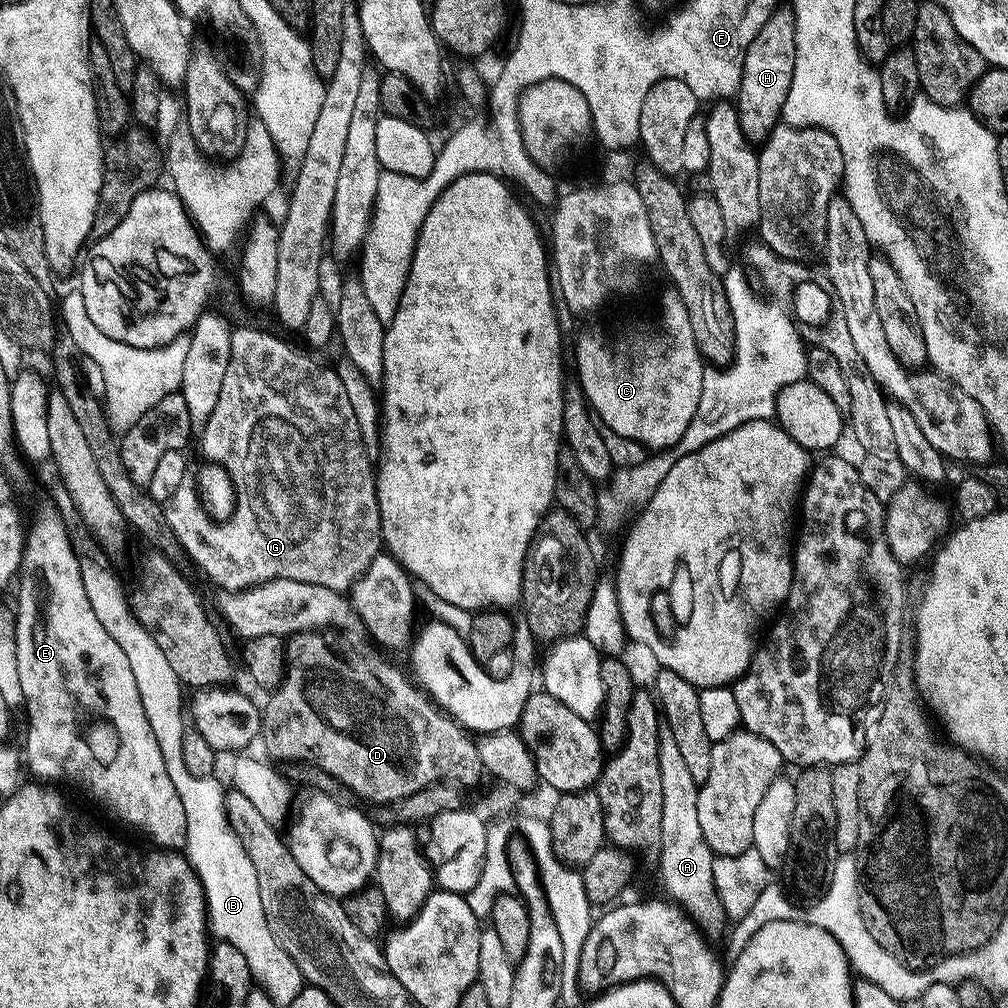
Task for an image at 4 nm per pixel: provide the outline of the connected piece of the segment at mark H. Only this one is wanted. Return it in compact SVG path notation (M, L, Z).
M781 6L770 14L770 18L766 18L766 26L762 26L754 42L750 42L742 66L740 91L734 97L742 134L746 134L753 146L763 144L776 125L781 123L784 103L790 94L790 82L794 78L795 57L796 16L791 7Z

